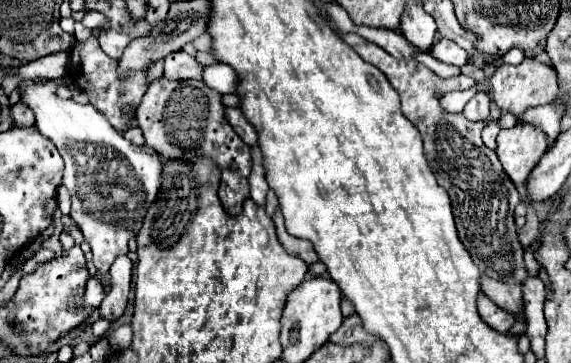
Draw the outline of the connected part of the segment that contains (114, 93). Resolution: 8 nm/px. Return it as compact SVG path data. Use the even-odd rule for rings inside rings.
M89 37L83 43L75 43L69 57L71 57L69 75L73 77L75 85L83 85L83 91L89 95L89 101L93 105L97 105L97 109L101 109L101 113L105 113L105 117L109 119L109 123L115 125L117 131L127 131L131 125L131 115L127 113L127 109L139 107L141 97L145 95L145 91L149 87L149 79L147 79L149 69L145 67L141 71L127 71L125 75L119 75L117 59L107 57L101 51L99 41L95 37Z

